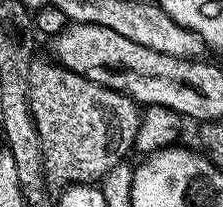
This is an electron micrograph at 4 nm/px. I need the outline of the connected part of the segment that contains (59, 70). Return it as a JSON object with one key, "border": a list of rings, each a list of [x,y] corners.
{"border":[[[34,59],[29,76],[29,111],[39,131],[45,176],[57,187],[100,182],[137,144],[142,110],[125,93],[91,83],[52,59]]]}

